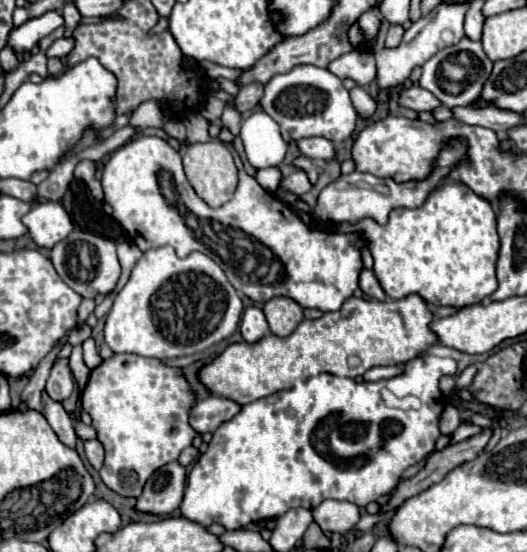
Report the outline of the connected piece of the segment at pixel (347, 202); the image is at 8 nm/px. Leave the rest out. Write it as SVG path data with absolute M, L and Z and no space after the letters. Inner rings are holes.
M457 138L453 140L447 148L441 150L437 162L435 162L435 170L433 174L423 180L423 182L403 182L403 184L397 184L393 180L381 180L373 174L367 174L367 172L351 172L351 174L345 174L341 178L337 178L335 182L327 184L319 196L317 196L317 204L315 204L315 214L327 222L327 224L339 224L339 222L357 222L361 218L373 218L375 222L379 224L385 224L387 222L387 214L393 210L393 208L415 208L415 206L421 206L423 204L423 198L427 198L427 194L439 186L447 172L459 164L459 162L465 162L467 160L467 144L463 138Z

